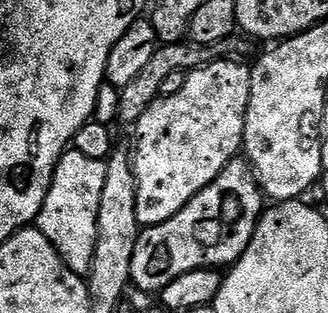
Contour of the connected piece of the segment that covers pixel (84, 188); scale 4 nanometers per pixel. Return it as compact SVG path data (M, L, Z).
M69 150L61 156L58 166L54 170L54 178L50 182L50 190L46 194L46 202L42 202L42 210L36 216L34 224L42 234L58 250L62 262L74 270L74 274L87 277L90 266L94 262L94 246L98 242L98 202L102 202L102 186L106 183L105 161L90 158L87 154L78 154Z

